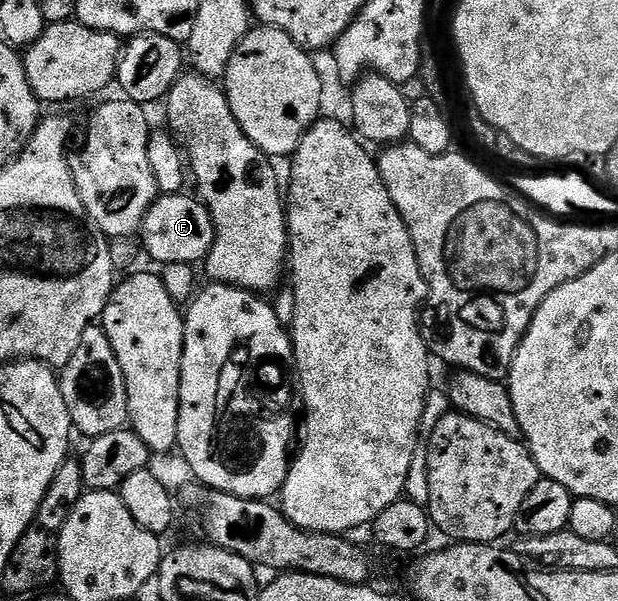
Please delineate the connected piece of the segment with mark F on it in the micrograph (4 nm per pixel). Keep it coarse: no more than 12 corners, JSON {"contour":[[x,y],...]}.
{"contour":[[187,193],[162,194],[139,243],[164,265],[204,262],[214,221]]}

